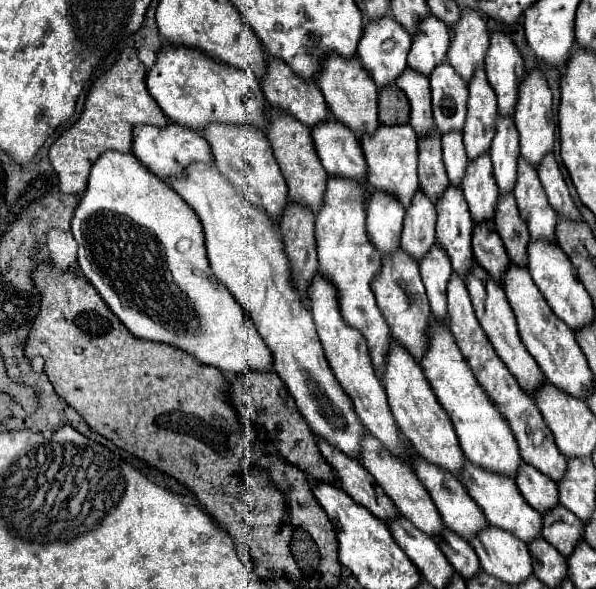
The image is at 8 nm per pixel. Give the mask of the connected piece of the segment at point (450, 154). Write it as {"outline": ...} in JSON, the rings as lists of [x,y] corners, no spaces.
{"outline":[[[450,130],[450,132],[442,134],[442,152],[444,152],[444,164],[446,164],[450,184],[458,186],[462,182],[462,176],[468,166],[460,130]]]}

